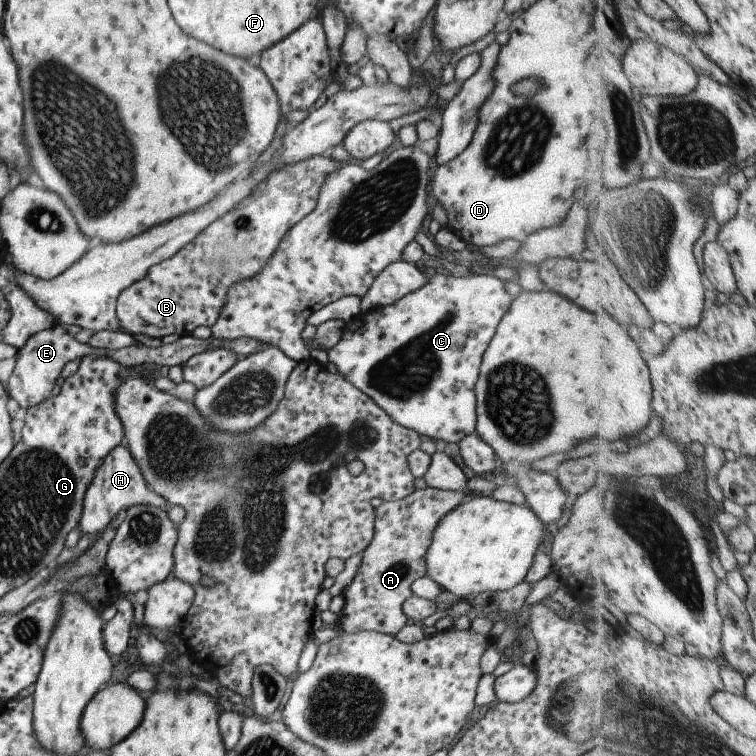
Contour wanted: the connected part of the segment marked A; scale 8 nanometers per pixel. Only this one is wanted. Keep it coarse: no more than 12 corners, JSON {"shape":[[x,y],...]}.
{"shape":[[415,489],[375,510],[343,590],[343,633],[392,636],[432,532],[468,490]]}

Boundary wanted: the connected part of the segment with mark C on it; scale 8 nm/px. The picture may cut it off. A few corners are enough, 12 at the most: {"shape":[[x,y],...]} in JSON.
{"shape":[[439,270],[347,323],[328,362],[398,424],[459,443],[513,300]]}

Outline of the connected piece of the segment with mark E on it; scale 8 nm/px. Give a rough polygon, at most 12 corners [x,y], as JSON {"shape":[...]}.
{"shape":[[62,325],[17,349],[8,394],[28,410],[51,394],[62,368],[118,350],[82,344]]}

